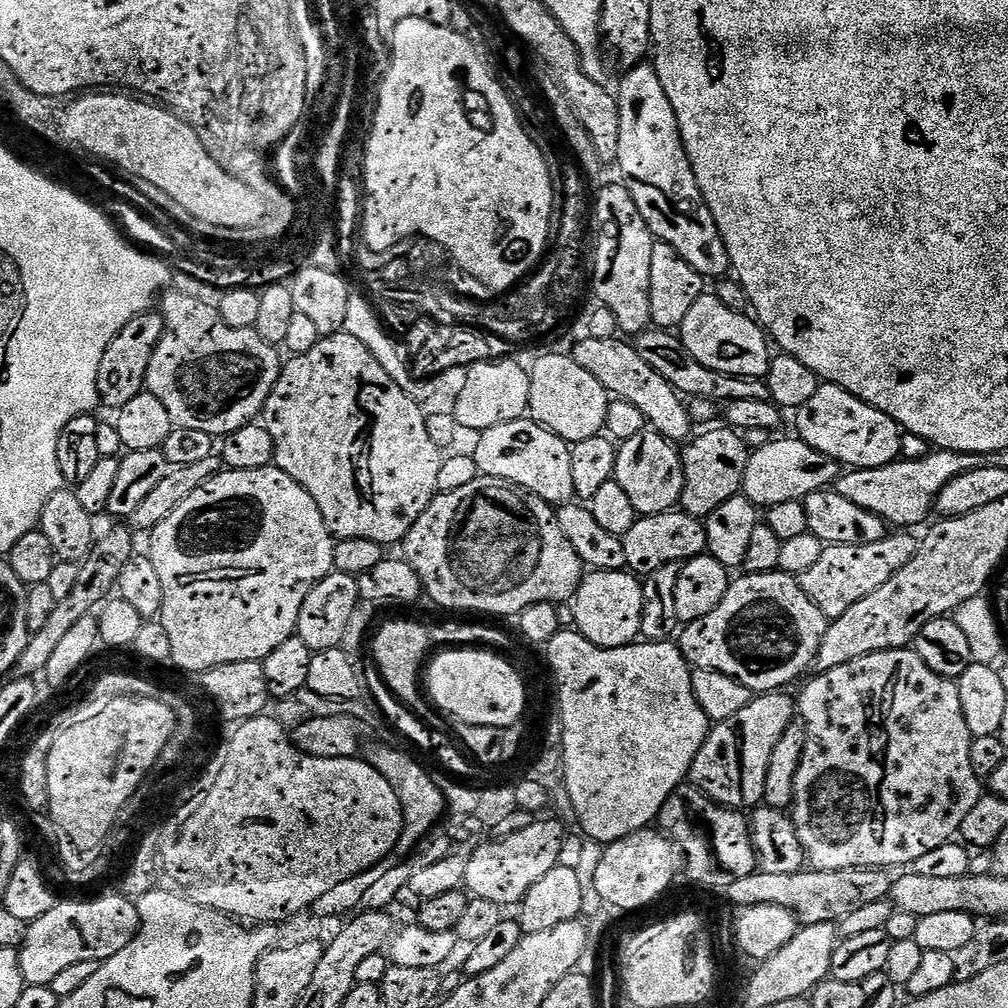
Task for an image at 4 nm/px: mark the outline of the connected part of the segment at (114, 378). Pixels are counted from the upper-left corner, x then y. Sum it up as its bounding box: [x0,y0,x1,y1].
[98,310,164,410]

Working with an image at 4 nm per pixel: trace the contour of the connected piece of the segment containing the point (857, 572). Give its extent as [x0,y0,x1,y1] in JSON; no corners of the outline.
[798,534,917,621]

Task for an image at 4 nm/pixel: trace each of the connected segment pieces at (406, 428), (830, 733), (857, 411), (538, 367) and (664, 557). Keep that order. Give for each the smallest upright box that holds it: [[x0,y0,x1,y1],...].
[[262,331,442,546],[796,647,982,872],[795,383,902,468],[528,352,610,445],[622,510,708,578]]

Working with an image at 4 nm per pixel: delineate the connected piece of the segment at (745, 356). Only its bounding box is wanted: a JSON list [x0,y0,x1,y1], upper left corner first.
[680,294,773,377]

